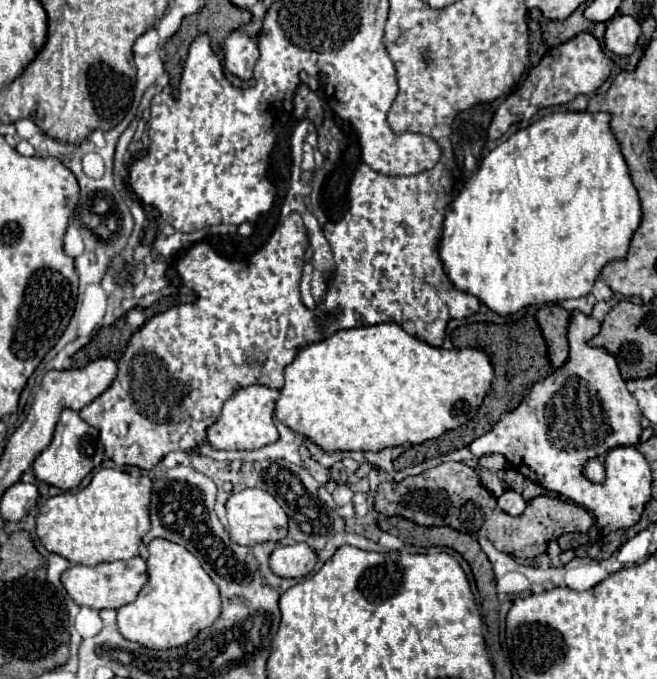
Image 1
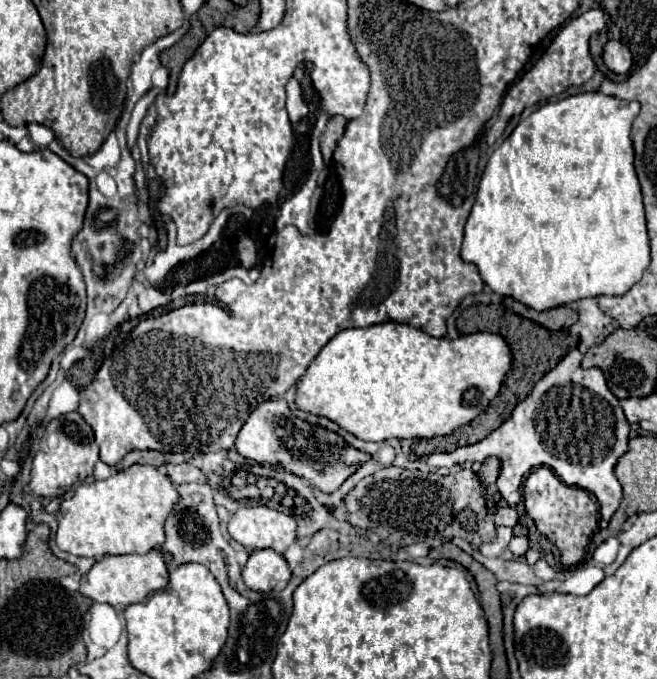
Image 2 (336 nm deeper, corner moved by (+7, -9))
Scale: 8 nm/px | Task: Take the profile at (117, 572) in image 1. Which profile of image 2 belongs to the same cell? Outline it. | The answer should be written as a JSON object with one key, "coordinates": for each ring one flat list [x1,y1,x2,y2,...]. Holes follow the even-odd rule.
{"coordinates":[[151,550,145,556,125,554,125,556,105,556,93,564,89,574,83,576,79,592,93,602,111,604,117,608,143,602,149,592,163,590,167,586,167,566,159,550]]}

